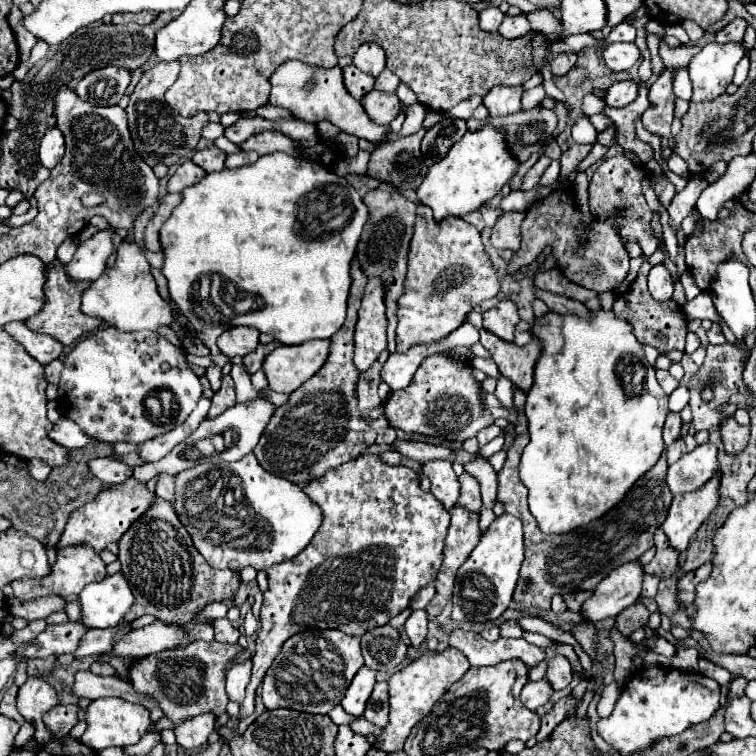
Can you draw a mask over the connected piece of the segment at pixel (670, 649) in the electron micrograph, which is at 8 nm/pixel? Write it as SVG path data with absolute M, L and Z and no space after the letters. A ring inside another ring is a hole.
M649 637L643 643L647 643L651 647L651 651L657 651L661 655L667 655L667 657L677 655L677 647L673 643L669 643L665 637Z

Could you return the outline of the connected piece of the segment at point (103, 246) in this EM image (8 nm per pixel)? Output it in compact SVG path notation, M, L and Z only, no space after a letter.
M105 229L83 241L71 263L67 265L67 273L75 281L95 281L99 279L107 269L107 259L113 253L113 229Z

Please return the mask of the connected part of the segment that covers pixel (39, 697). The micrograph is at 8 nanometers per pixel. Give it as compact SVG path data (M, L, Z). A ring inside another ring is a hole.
M29 675L27 681L19 687L17 709L25 717L25 721L35 727L35 739L39 745L51 741L51 731L43 723L43 713L47 713L55 705L59 705L57 691L45 679Z

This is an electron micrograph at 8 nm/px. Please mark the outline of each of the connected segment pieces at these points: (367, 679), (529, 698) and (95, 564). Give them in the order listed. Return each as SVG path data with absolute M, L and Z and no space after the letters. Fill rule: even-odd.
M361 667L359 673L355 675L355 679L351 681L341 705L347 713L351 715L363 715L365 711L365 703L367 703L367 697L371 695L371 689L375 685L375 675L377 671L375 669L369 669L369 667Z
M541 679L541 681L529 681L523 691L521 691L521 703L527 709L539 709L541 705L545 705L553 695L553 687L549 681Z
M69 545L69 547L57 551L57 561L51 565L49 575L45 575L39 581L37 579L33 579L33 581L31 579L13 581L11 587L13 587L13 593L19 601L33 601L33 599L39 599L39 597L45 597L45 595L61 595L61 597L77 599L79 593L83 591L83 587L87 587L89 583L101 581L105 575L107 575L105 563L93 547L89 547L89 545Z

